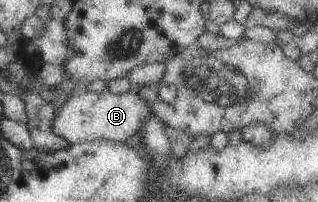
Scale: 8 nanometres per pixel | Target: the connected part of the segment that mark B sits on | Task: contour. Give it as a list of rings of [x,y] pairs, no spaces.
[[[107,90],[102,92],[73,91],[61,106],[55,108],[55,118],[52,130],[55,136],[65,138],[70,144],[75,142],[93,142],[93,140],[111,140],[111,142],[124,142],[133,135],[141,122],[151,113],[147,102],[137,93],[131,91],[125,94],[113,94]]]

